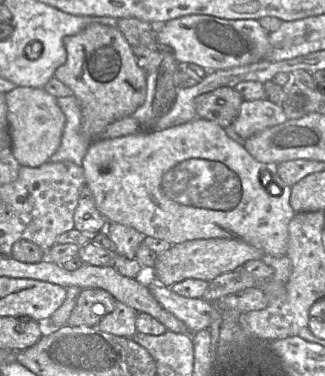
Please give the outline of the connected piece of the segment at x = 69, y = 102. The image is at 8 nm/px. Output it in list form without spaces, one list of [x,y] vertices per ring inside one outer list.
[[[71,95],[57,98],[57,103],[66,117],[66,124],[58,150],[50,162],[71,161],[82,166],[83,158],[92,142],[81,134],[81,107],[78,99]]]

